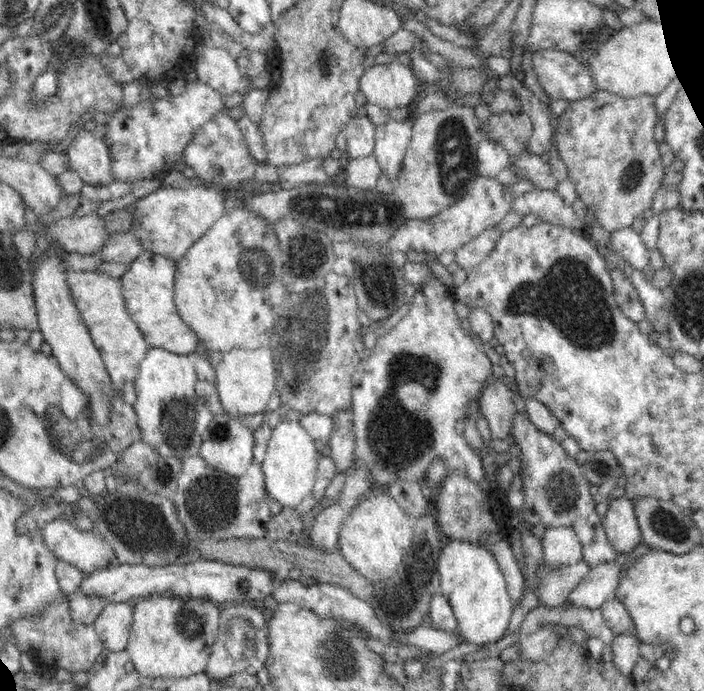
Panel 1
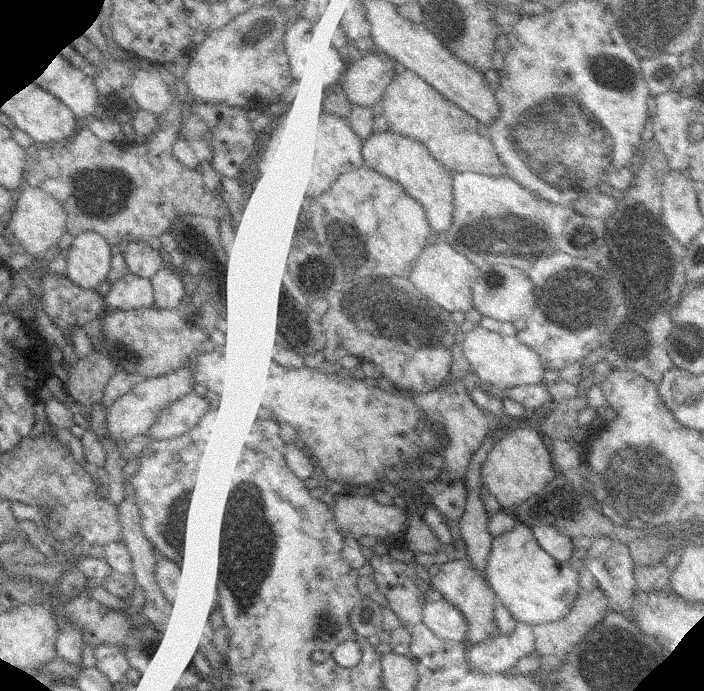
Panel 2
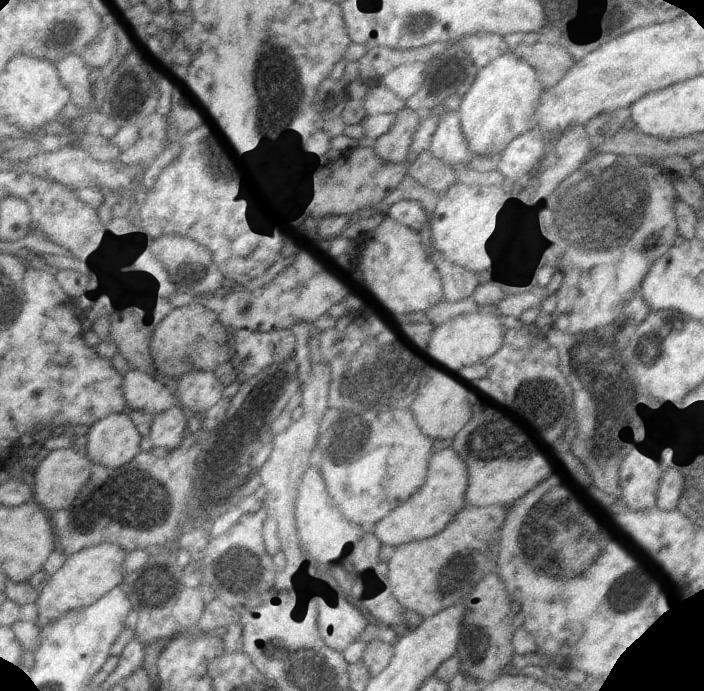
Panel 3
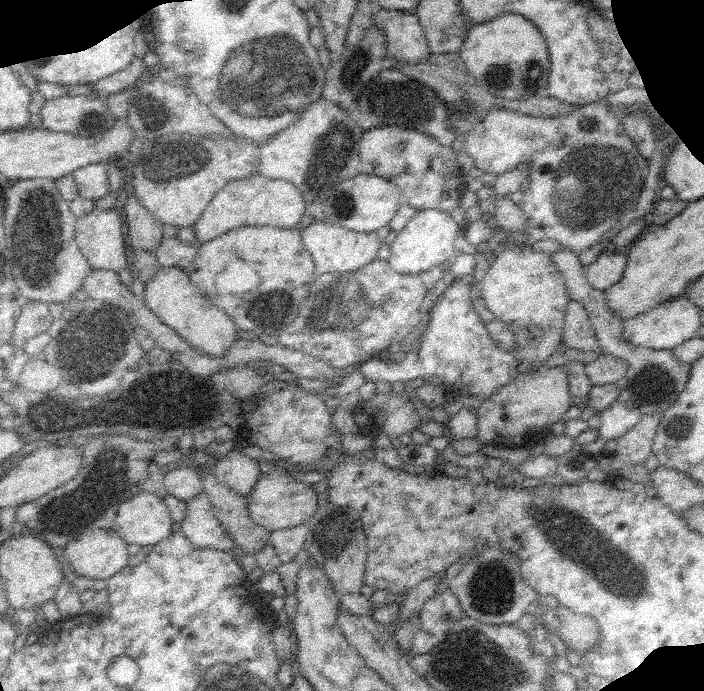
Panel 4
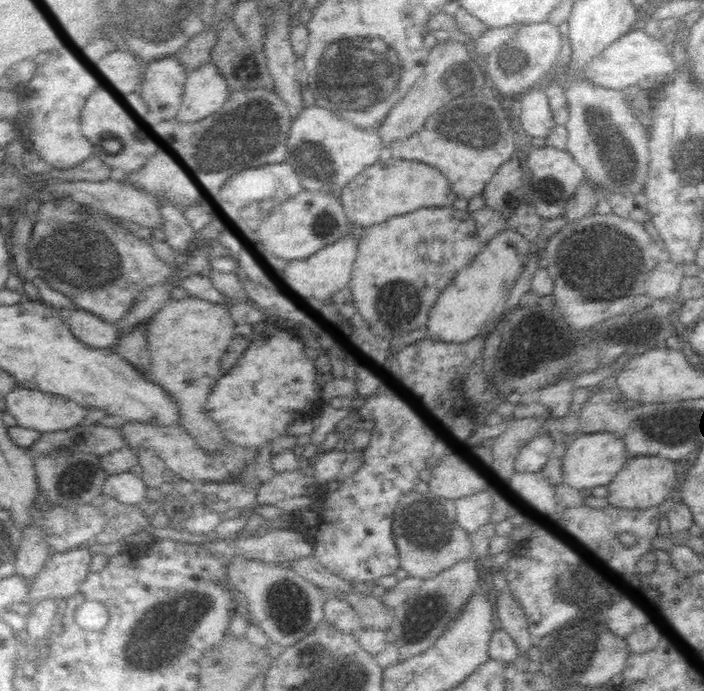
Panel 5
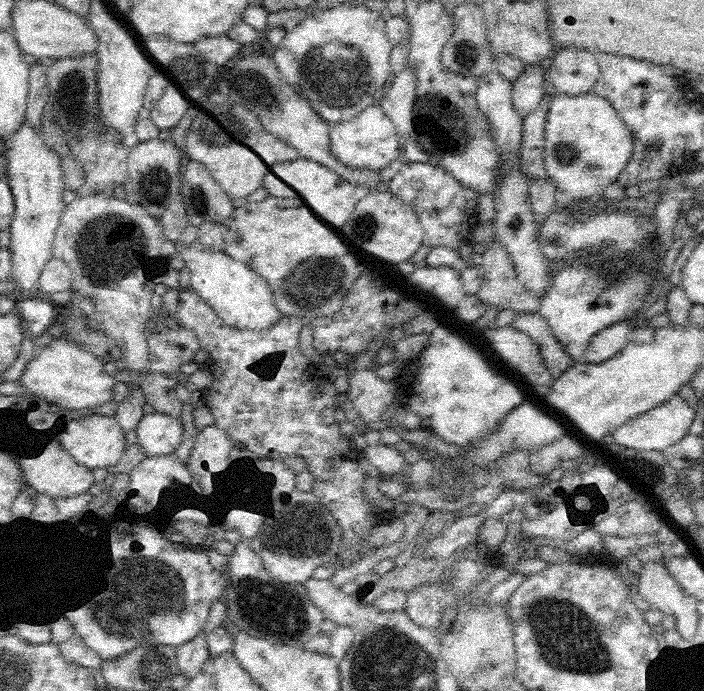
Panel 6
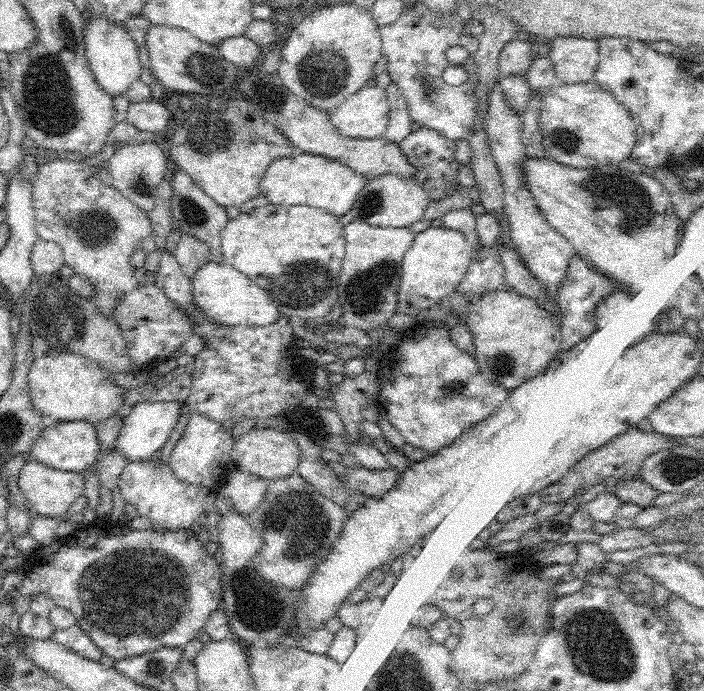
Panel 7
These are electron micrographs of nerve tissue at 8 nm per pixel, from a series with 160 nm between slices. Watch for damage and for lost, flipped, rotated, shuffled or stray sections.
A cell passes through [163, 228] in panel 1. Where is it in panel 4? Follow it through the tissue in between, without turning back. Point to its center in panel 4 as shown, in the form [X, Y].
[170, 295]

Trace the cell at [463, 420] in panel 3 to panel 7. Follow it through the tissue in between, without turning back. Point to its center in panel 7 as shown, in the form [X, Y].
[368, 280]

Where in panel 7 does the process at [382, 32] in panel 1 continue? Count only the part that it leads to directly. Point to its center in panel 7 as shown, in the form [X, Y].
[49, 492]

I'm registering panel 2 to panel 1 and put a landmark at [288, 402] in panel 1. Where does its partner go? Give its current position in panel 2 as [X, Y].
[444, 325]

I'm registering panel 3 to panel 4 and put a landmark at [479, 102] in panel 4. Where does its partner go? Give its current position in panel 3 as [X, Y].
[612, 356]

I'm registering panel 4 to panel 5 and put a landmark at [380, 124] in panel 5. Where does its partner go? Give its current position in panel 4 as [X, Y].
[257, 137]

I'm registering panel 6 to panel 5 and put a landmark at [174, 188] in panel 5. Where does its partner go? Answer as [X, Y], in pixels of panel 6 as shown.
[532, 207]

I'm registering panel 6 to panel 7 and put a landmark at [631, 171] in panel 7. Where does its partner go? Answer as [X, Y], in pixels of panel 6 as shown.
[629, 189]

